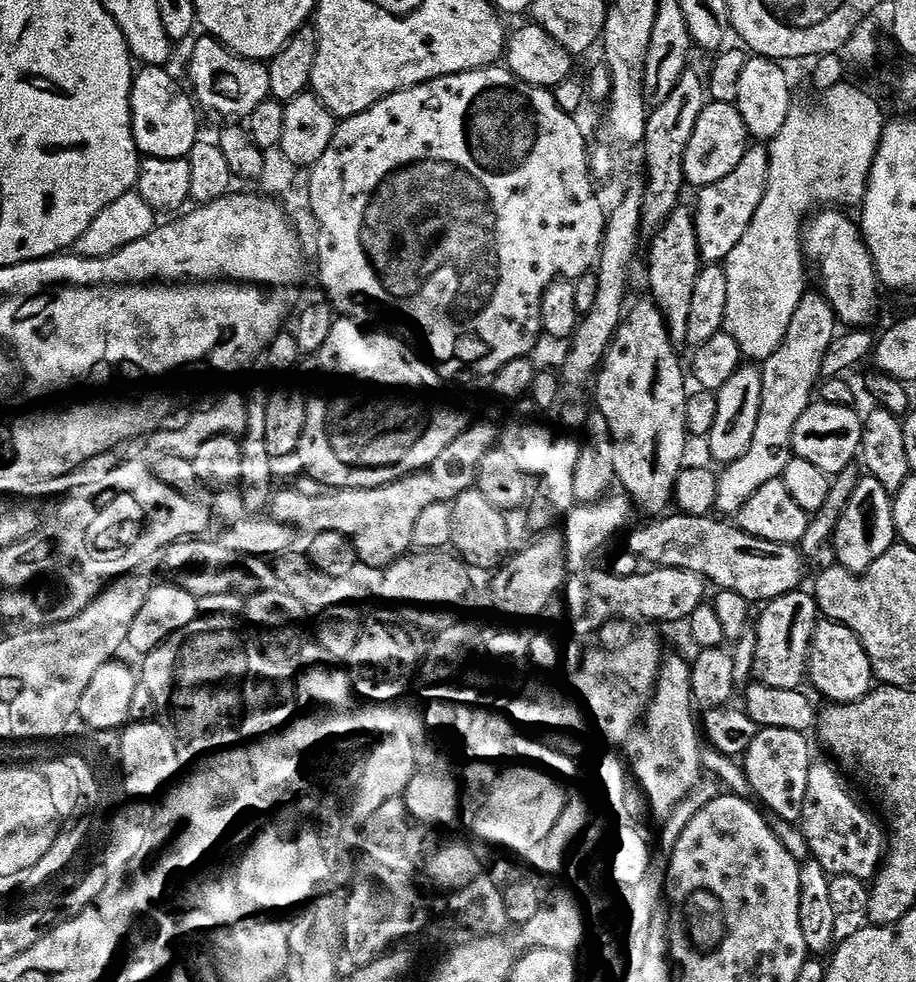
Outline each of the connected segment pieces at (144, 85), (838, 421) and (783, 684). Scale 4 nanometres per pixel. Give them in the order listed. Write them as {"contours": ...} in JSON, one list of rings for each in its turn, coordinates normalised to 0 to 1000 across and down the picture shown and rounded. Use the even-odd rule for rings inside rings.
{"contours":[[[[157,67],[144,78],[144,135],[148,142],[148,152],[158,160],[203,161],[221,138],[218,122],[214,119],[216,110],[206,91],[197,90],[195,84],[182,73],[183,71],[179,67]]],[[[888,409],[876,422],[869,432],[865,455],[868,463],[876,467],[886,468],[904,482],[917,483],[930,471],[936,471],[945,452],[945,428],[932,415],[922,411]]],[[[870,601],[859,604],[857,607],[849,608],[837,616],[838,619],[834,623],[834,629],[830,633],[830,650],[832,656],[830,658],[830,668],[834,671],[834,688],[833,693],[841,699],[849,701],[868,701],[872,702],[878,696],[878,687],[883,687],[884,672],[882,676],[882,667],[888,667],[889,653],[893,648],[893,641],[896,638],[895,629],[897,631],[897,622],[895,613],[885,602]]]]}

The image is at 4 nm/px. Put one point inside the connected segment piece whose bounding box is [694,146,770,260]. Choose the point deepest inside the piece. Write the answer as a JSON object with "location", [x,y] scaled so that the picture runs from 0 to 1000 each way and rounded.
{"location":[791,213]}

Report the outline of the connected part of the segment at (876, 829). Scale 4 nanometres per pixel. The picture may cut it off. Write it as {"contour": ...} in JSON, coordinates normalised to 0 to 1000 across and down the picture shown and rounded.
{"contour":[[[888,777],[884,800],[876,824],[877,835],[878,843],[894,872],[893,879],[902,889],[913,894],[931,892],[948,898],[956,887],[962,887],[963,877],[972,864],[972,859],[965,856],[965,843],[954,828],[947,827],[930,812],[925,796],[917,791],[910,779]]]}

